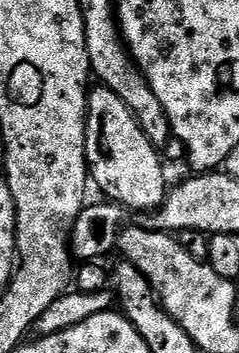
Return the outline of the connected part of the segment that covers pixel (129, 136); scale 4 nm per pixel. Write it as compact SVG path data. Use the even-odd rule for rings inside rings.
M96 86L87 96L87 169L89 179L104 191L106 198L132 212L153 211L163 204L169 182L163 176L164 160L160 152L141 133L141 125L125 109L121 97L108 87Z

